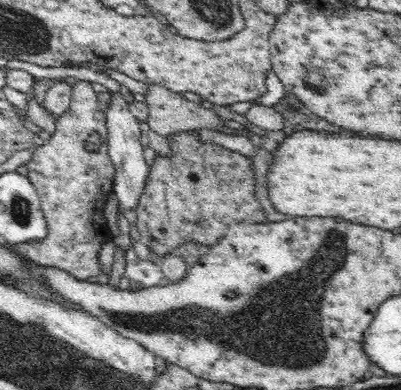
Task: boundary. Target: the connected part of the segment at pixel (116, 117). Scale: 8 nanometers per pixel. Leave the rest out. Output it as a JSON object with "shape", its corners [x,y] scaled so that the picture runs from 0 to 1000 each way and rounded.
{"shape":[[[284,246],[274,256],[274,272],[264,277],[264,328],[267,356],[262,359],[269,400],[274,415],[282,421],[282,462],[279,487],[284,503],[294,513],[294,533],[299,536],[334,536],[344,523],[344,503],[354,492],[354,472],[364,462],[364,441],[369,441],[369,415],[354,395],[359,377],[357,354],[352,344],[352,310],[327,287],[329,272],[319,272],[319,262],[304,246]]]}

